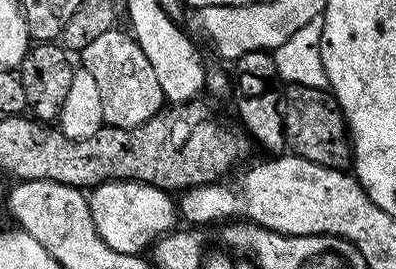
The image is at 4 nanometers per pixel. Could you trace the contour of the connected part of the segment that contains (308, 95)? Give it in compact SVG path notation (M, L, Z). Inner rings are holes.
M288 86L286 90L287 96L284 94L281 99L283 141L286 150L317 165L336 169L346 168L352 158L353 148L349 142L349 129L339 110L339 104L326 90L317 87Z

